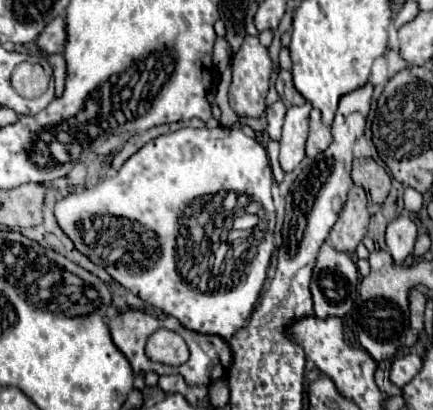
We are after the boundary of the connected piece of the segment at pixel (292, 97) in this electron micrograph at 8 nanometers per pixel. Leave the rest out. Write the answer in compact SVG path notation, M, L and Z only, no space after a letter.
M280 71L280 75L278 77L282 77L282 81L284 81L284 91L282 91L282 95L280 95L280 99L282 99L282 103L286 103L286 107L292 107L292 105L302 105L304 103L304 97L294 89L294 85L292 85L292 75L290 75L290 71Z

